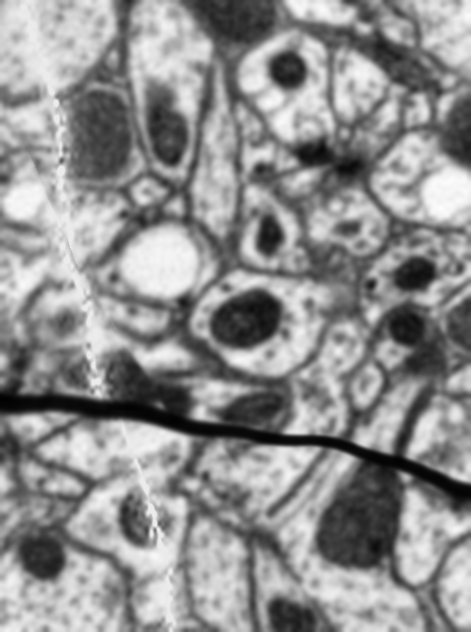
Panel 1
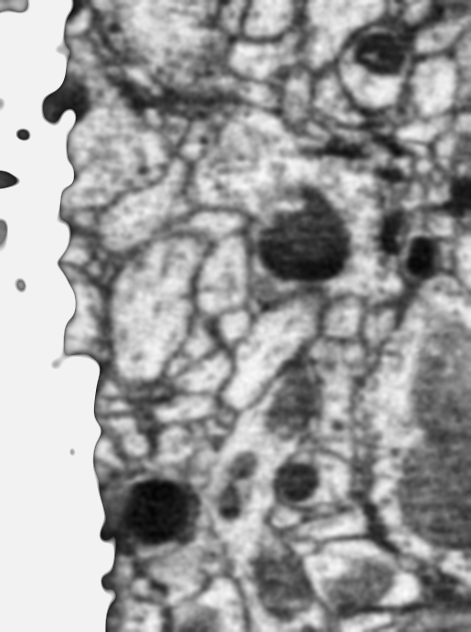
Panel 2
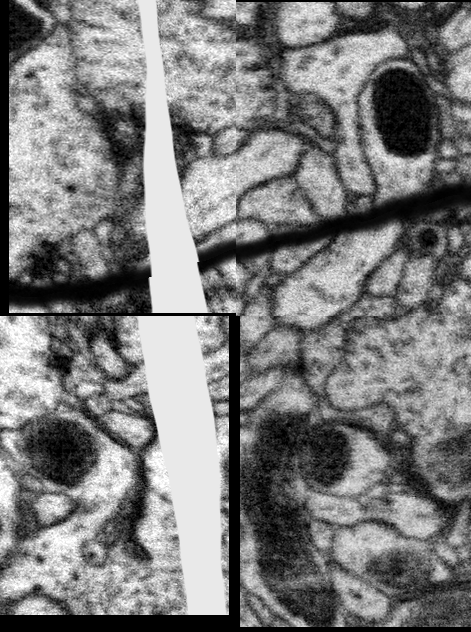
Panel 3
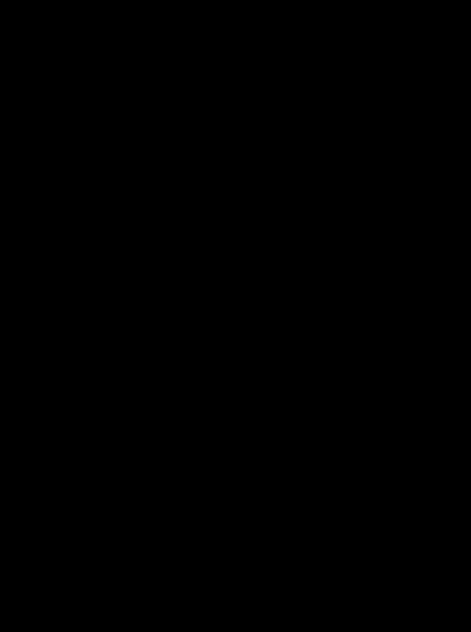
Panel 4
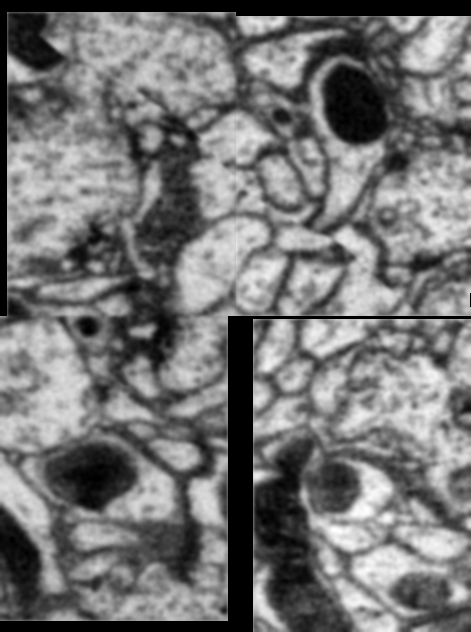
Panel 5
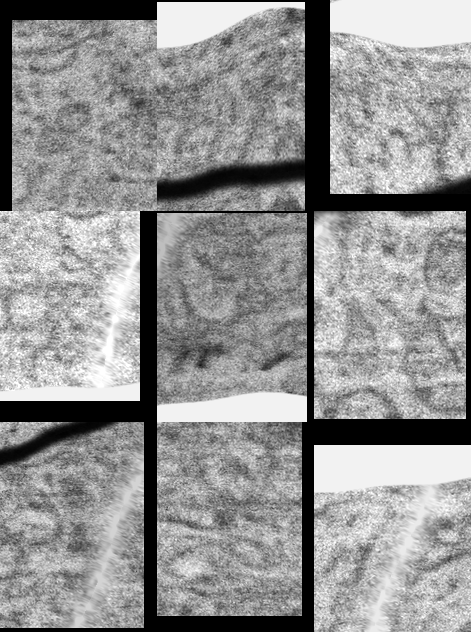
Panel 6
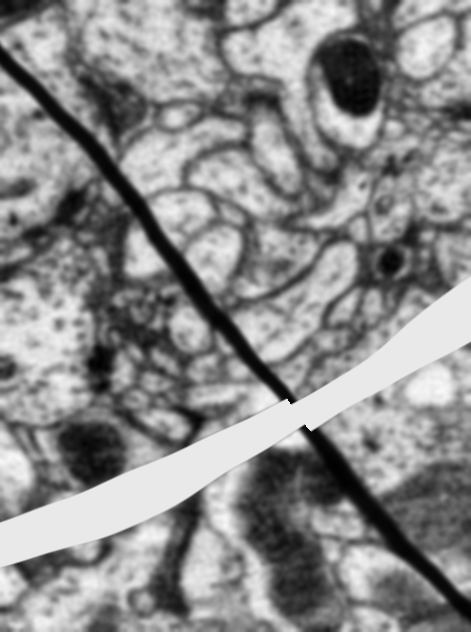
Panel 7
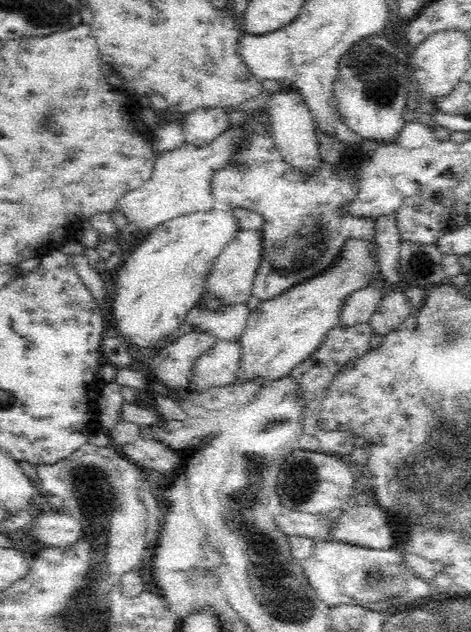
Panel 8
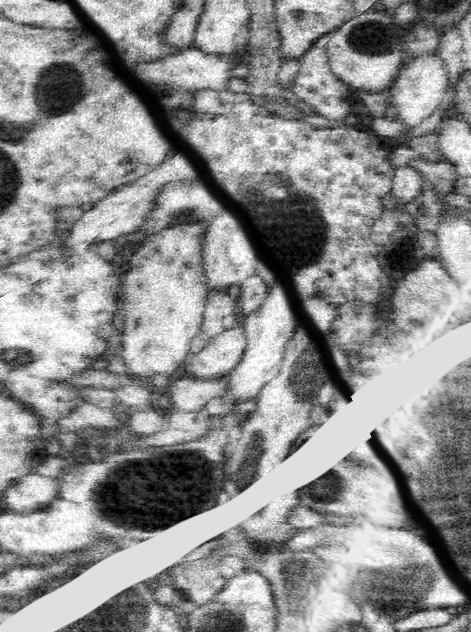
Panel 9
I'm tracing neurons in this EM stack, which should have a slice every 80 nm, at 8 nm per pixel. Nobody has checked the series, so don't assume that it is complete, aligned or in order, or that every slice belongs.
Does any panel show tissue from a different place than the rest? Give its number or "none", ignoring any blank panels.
1

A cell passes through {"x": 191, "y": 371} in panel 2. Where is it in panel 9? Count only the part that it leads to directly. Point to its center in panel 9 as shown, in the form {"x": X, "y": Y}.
{"x": 222, "y": 355}

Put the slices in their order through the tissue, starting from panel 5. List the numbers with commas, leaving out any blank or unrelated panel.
5, 3, 7, 8, 6, 2, 9

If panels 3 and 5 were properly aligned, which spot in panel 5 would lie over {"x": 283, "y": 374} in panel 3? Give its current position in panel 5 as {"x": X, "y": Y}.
{"x": 292, "y": 415}

